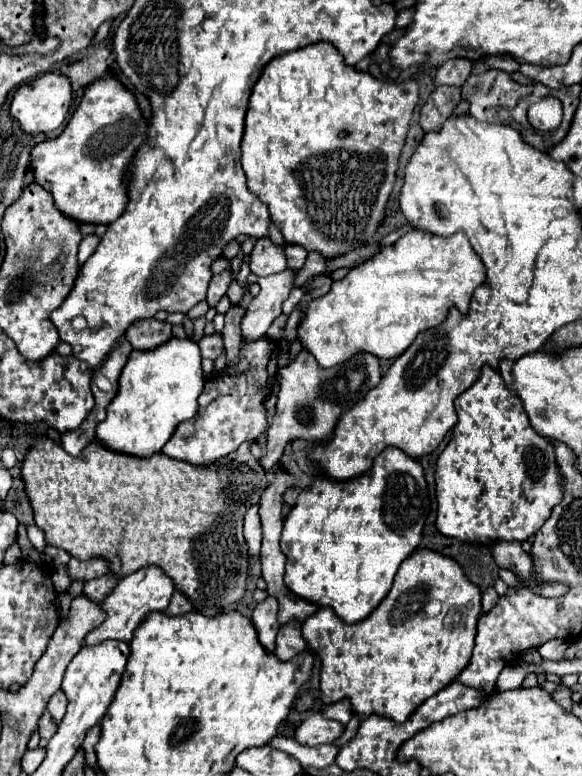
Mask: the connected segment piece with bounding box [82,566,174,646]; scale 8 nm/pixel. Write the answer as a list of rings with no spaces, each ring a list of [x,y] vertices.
[[[148,566],[148,568],[142,568],[142,570],[122,578],[116,584],[116,588],[102,602],[102,608],[106,612],[104,622],[86,636],[86,642],[82,646],[98,644],[100,640],[126,640],[126,642],[130,642],[134,628],[138,628],[138,624],[142,624],[142,620],[146,620],[146,616],[150,612],[164,612],[168,608],[172,592],[174,592],[172,580],[168,576],[164,576],[164,572],[158,566]]]

